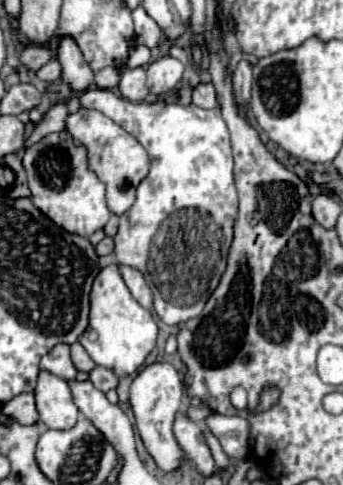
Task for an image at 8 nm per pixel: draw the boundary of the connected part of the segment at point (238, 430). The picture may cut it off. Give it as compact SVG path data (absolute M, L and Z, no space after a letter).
M208 414L204 420L206 428L218 438L222 450L232 460L242 460L248 456L248 422L240 416Z

